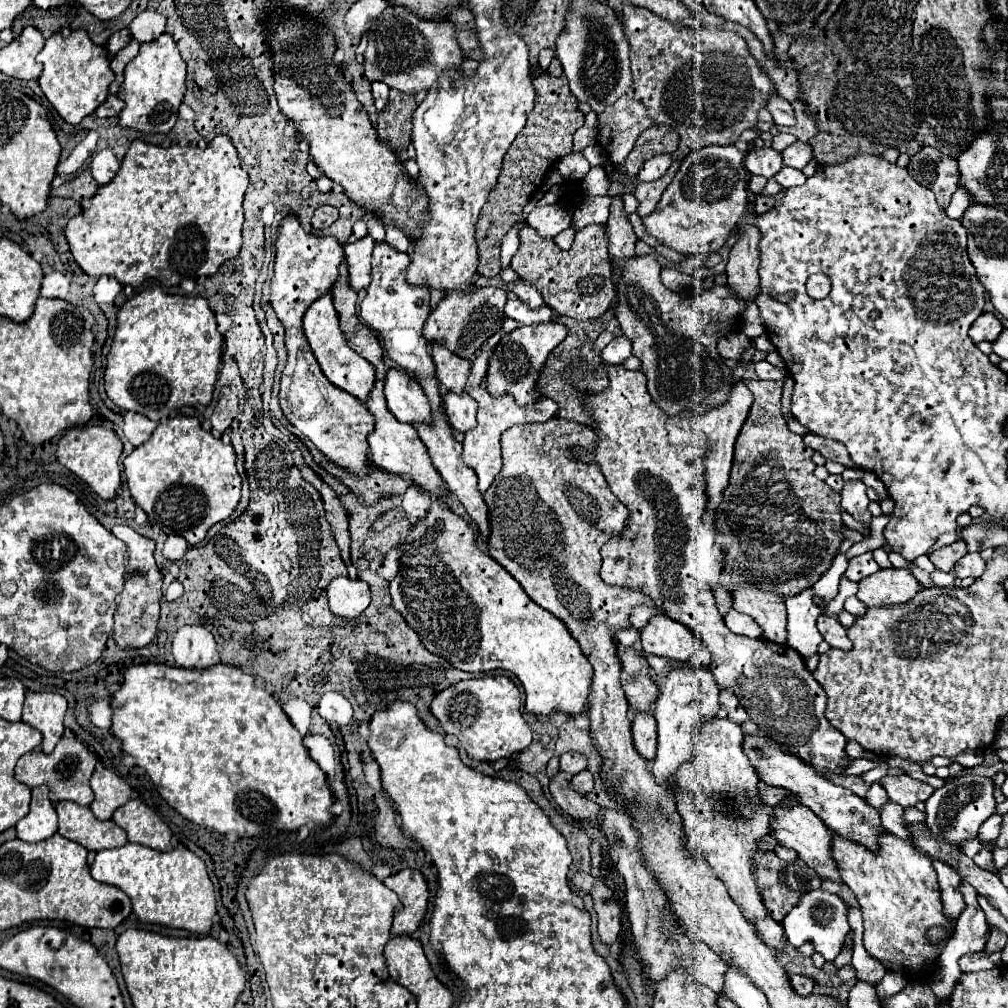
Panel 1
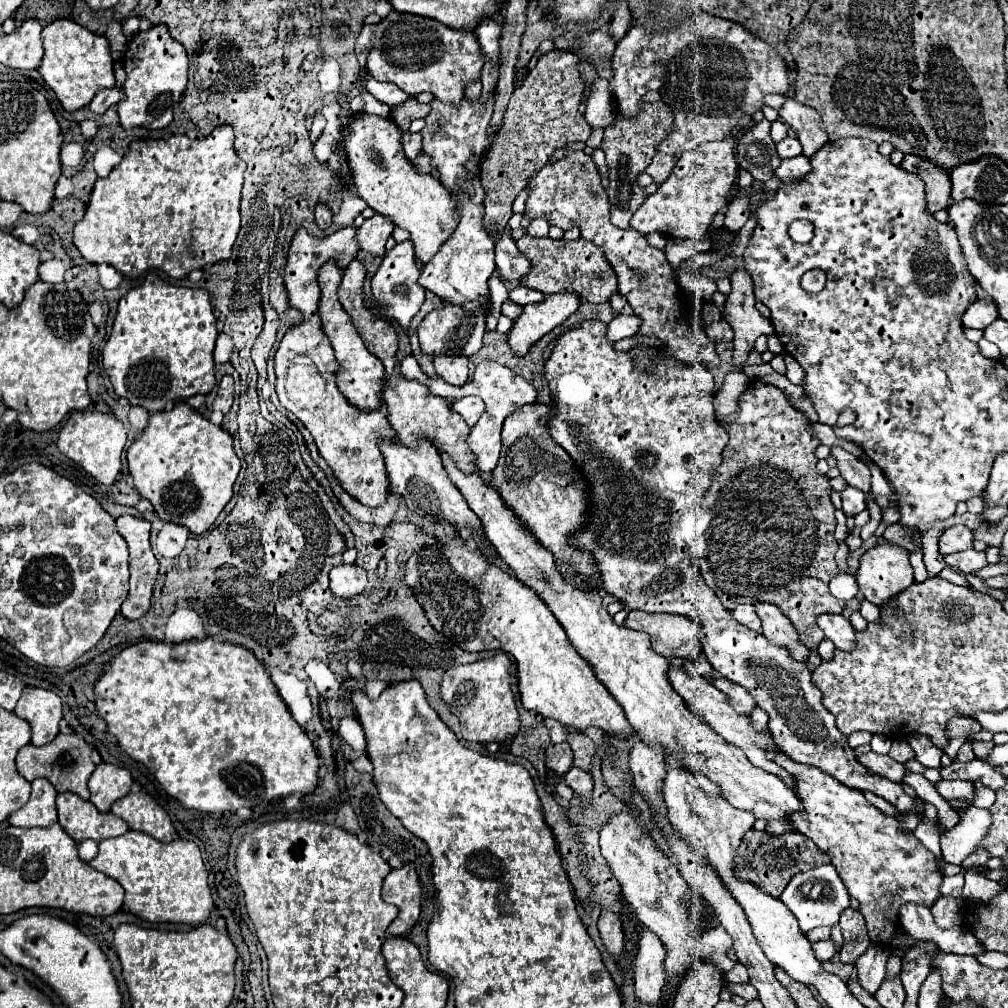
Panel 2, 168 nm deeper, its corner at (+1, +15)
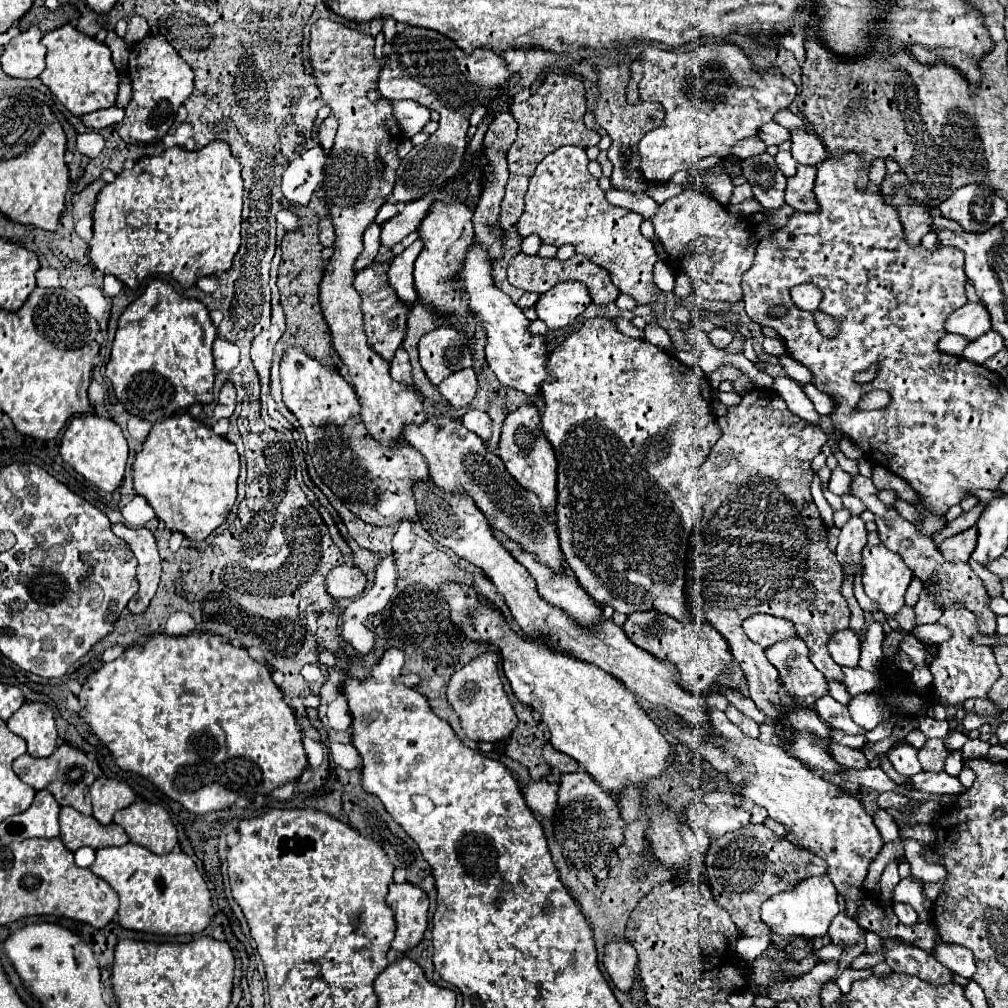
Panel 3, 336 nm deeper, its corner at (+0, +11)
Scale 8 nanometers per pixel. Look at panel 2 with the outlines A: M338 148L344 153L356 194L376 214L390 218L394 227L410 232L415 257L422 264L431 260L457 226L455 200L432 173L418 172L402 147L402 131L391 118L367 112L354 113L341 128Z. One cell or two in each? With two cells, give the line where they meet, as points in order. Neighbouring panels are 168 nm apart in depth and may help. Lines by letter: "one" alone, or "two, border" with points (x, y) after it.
A: one

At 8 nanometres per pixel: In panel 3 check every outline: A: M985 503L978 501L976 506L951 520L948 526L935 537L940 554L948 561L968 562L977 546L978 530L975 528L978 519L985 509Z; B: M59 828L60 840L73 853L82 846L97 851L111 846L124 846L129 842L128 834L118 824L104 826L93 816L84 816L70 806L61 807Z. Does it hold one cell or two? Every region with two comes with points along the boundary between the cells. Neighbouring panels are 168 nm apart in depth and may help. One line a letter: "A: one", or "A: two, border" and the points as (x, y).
A: two, border (974, 527), (970, 526), (954, 535), (950, 535), (938, 545)
B: one

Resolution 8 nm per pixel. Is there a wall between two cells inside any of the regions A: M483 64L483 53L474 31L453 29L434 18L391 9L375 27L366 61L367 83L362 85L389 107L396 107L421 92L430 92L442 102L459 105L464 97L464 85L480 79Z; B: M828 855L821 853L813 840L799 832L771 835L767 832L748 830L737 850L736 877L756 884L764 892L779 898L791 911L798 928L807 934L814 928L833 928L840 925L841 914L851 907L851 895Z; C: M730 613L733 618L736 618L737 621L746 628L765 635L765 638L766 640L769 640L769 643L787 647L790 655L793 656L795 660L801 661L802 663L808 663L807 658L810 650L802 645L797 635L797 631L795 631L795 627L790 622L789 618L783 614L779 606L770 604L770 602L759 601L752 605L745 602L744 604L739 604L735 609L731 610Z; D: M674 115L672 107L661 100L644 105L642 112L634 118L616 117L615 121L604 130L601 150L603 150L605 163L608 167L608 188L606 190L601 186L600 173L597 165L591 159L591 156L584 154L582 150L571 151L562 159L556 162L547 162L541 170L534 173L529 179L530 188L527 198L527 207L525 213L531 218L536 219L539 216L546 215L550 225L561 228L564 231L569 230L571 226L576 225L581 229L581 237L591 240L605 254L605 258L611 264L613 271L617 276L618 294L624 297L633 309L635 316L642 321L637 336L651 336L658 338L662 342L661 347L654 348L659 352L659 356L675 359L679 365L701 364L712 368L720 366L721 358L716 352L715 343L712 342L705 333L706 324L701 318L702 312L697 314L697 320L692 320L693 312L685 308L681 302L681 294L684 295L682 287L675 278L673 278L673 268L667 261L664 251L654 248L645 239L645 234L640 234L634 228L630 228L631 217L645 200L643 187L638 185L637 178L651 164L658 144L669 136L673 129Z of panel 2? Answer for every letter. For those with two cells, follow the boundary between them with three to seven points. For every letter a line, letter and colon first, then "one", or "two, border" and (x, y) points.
A: two, border (367, 75), (370, 74), (376, 79), (392, 82), (410, 95)
B: two, border (829, 863), (817, 865), (797, 873), (785, 885), (779, 897)
C: two, border (752, 604), (760, 620), (762, 632)
D: two, border (606, 190), (605, 193), (609, 204), (609, 220), (618, 227), (629, 227)

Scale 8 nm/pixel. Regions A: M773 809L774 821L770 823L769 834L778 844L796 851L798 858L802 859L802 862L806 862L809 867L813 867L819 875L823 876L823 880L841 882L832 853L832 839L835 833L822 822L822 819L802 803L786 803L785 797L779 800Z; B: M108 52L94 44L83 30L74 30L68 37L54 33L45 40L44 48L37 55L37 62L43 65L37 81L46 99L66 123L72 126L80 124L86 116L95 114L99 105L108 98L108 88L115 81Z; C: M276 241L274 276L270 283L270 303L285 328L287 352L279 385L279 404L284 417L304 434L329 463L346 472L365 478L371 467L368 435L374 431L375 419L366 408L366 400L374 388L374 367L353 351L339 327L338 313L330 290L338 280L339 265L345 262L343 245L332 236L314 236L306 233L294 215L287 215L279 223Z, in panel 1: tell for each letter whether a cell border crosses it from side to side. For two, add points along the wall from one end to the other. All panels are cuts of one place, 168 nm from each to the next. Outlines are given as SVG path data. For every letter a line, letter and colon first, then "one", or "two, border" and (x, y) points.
A: one
B: one
C: two, border (329, 292), (322, 294), (305, 311), (303, 331), (321, 372), (335, 386), (364, 404)

